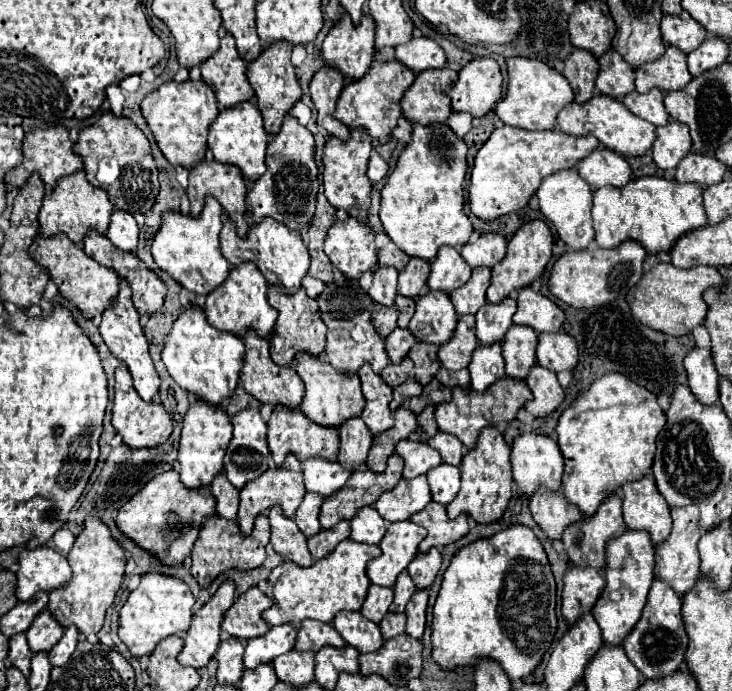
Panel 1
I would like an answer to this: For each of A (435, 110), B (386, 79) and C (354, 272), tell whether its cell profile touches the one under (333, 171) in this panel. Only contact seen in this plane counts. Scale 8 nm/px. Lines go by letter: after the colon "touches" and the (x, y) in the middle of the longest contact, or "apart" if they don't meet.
A: apart
B: touches (365, 131)
C: touches (358, 219)

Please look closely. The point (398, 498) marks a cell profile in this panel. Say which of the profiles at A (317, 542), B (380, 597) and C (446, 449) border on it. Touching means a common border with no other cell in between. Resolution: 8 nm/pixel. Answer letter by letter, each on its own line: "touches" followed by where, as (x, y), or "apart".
A: apart
B: apart
C: apart

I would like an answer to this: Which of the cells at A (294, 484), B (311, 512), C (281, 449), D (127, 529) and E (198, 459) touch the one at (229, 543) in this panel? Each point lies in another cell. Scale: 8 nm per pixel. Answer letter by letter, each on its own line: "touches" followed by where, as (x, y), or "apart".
A: touches (252, 527)
B: apart
C: apart
D: touches (199, 533)
E: apart

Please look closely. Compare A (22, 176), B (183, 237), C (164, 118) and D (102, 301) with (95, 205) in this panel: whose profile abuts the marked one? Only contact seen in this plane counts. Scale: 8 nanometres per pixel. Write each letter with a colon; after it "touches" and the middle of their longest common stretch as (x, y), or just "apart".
A: touches (67, 175)
B: apart
C: apart
D: touches (59, 234)

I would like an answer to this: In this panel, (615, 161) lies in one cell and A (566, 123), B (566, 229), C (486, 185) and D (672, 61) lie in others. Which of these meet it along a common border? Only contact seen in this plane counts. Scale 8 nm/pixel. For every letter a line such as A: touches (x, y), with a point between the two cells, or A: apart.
A: touches (612, 151)
B: touches (584, 179)
C: touches (587, 156)
D: apart

